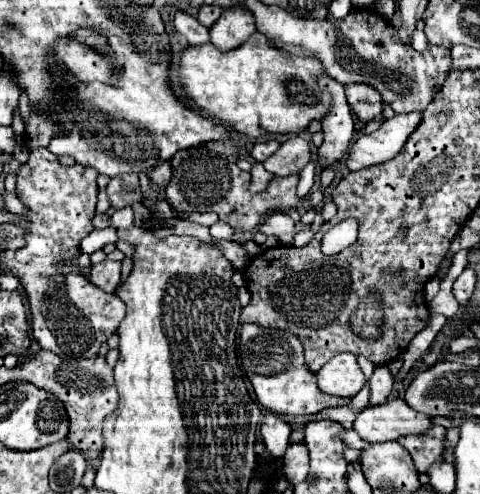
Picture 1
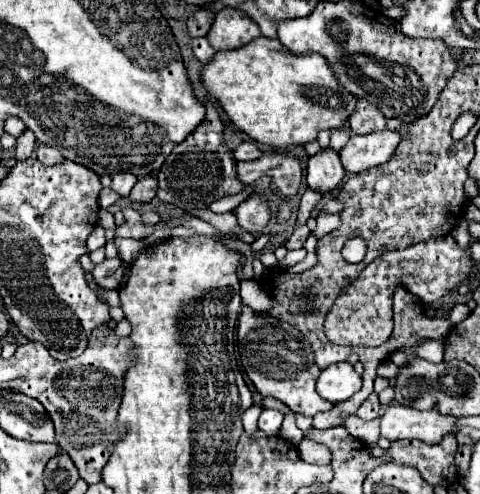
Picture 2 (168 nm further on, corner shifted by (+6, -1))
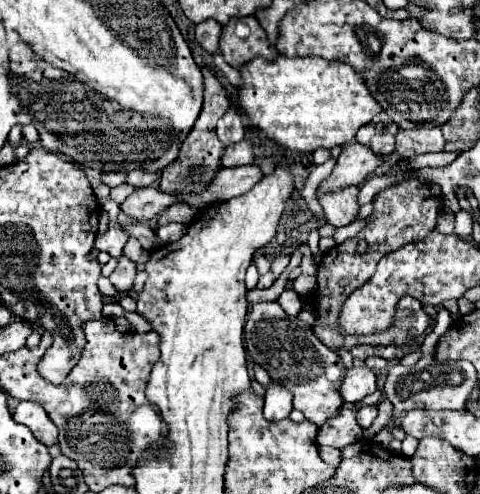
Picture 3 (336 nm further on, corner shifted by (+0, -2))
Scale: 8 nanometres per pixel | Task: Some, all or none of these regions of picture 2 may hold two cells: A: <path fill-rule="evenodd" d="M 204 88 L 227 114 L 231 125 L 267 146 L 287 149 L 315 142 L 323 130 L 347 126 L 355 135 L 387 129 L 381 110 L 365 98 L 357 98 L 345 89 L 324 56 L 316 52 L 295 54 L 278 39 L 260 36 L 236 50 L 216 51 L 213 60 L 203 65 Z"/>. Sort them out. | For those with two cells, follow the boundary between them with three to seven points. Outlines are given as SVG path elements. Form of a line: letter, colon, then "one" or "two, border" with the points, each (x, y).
A: two, border (357, 98), (355, 107), (346, 122), (347, 125)

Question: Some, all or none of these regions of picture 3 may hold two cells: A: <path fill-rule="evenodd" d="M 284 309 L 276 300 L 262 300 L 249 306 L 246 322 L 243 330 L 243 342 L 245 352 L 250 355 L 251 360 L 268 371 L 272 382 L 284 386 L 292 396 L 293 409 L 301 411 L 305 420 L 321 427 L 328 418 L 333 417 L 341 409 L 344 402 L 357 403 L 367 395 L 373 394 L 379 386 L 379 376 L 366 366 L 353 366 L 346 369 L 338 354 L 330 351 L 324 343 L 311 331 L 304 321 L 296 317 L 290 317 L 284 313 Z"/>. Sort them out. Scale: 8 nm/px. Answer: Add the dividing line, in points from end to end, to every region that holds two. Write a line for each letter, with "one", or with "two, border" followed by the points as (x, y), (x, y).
A: two, border (345, 368), (341, 381), (338, 384), (338, 394), (345, 401)

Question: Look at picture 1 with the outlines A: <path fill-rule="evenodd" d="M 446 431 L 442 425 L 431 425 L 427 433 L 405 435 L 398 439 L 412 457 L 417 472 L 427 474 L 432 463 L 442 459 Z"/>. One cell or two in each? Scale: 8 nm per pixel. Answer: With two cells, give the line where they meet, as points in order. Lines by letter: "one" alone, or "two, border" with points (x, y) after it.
A: one

